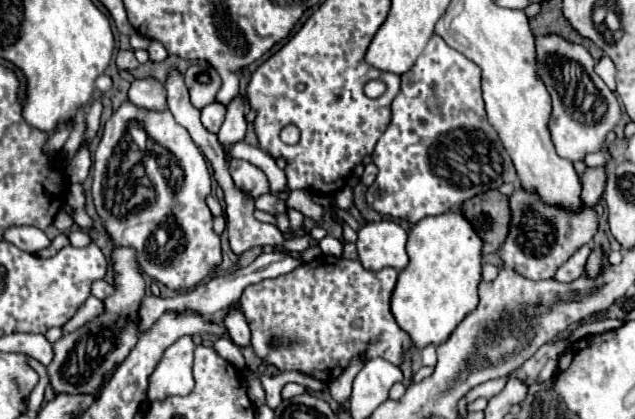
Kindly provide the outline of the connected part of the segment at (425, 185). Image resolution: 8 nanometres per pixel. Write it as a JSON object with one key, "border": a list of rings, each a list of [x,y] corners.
{"border":[[[433,35],[425,47],[425,51],[419,55],[417,63],[401,75],[401,91],[399,95],[393,99],[391,103],[391,123],[387,125],[387,129],[383,131],[383,135],[379,137],[377,145],[375,145],[375,151],[373,151],[373,163],[379,167],[379,173],[377,173],[377,179],[375,183],[367,189],[367,203],[377,211],[377,213],[383,213],[383,215],[391,215],[391,217],[397,217],[397,219],[405,219],[409,221],[411,225],[415,225],[417,221],[421,221],[423,217],[427,215],[441,215],[445,211],[451,211],[451,209],[457,209],[461,207],[467,199],[479,195],[479,193],[485,193],[487,189],[499,189],[503,183],[517,183],[517,173],[515,173],[515,167],[513,167],[513,161],[511,157],[507,155],[497,131],[489,125],[487,121],[487,113],[485,113],[485,103],[483,103],[483,97],[481,97],[481,69],[469,61],[463,53],[459,53],[457,49],[449,47],[439,35]]]}

